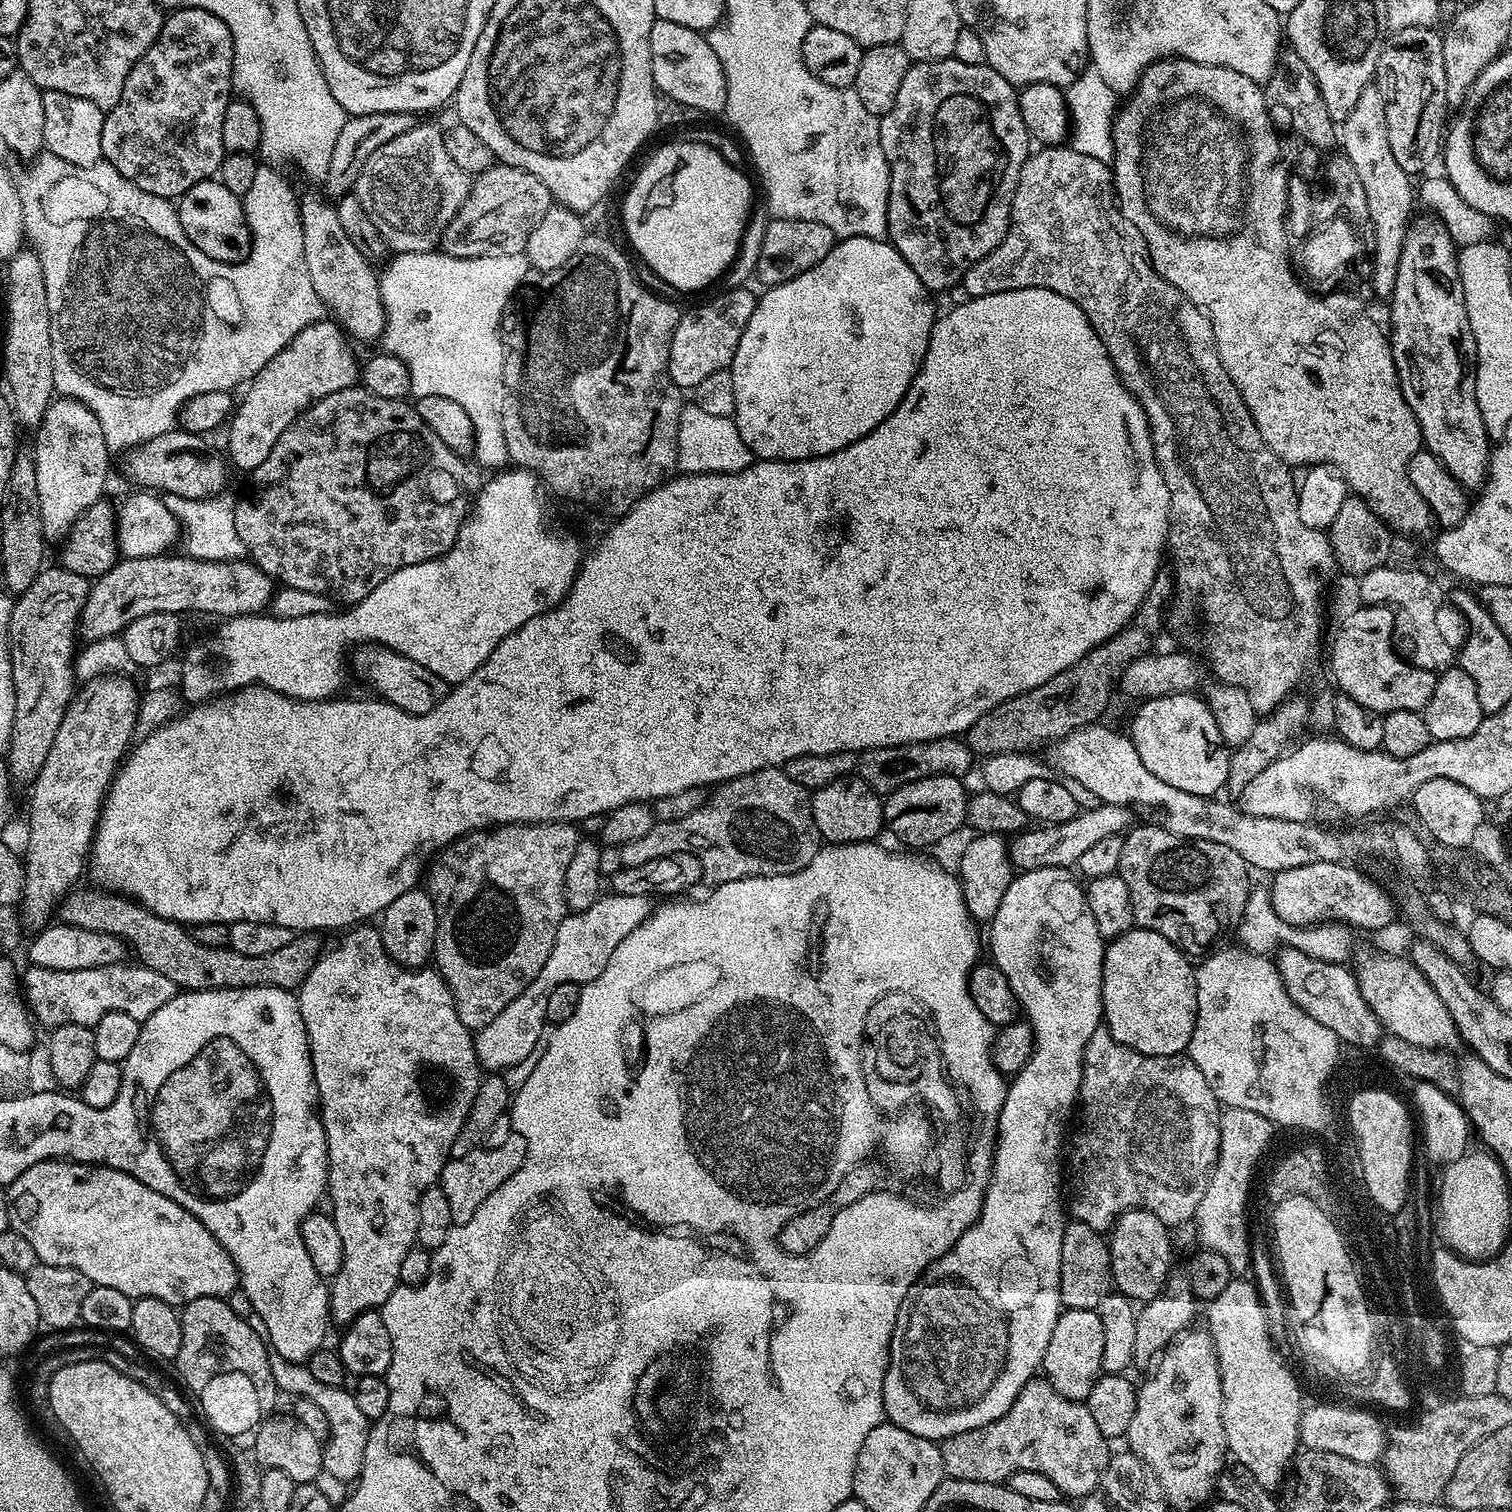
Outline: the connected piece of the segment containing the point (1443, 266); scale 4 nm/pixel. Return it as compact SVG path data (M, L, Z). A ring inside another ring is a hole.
M1435 215L1418 216L1408 225L1398 264L1398 278L1390 297L1390 339L1394 366L1398 370L1402 394L1414 418L1420 423L1423 447L1434 453L1465 489L1479 489L1488 475L1490 437L1482 422L1482 410L1478 410L1476 343L1470 330L1470 318L1466 314L1466 298L1462 290L1458 263L1458 245L1452 240L1443 222Z

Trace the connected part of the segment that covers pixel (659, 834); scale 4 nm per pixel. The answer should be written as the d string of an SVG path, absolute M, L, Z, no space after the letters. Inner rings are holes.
M779 767L763 768L757 772L751 772L745 776L739 776L733 780L725 780L723 784L715 789L716 792L707 797L704 805L698 810L694 810L694 814L686 814L686 818L678 818L677 820L661 820L653 823L650 834L646 834L643 838L634 838L634 842L619 845L620 857L625 868L630 866L642 866L646 862L654 862L658 858L662 858L666 854L674 854L675 852L695 852L699 855L701 861L706 865L706 872L713 876L713 881L723 882L725 880L741 880L747 876L777 876L778 874L790 874L797 872L806 867L814 858L814 854L818 854L822 847L820 831L816 829L816 823L812 817L812 801L809 793L802 786L798 786L798 782L794 782Z

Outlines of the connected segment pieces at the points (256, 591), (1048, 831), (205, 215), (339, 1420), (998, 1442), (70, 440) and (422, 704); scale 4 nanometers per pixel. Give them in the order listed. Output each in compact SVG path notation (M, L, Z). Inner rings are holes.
M147 556L120 558L110 571L95 577L80 611L81 641L119 637L124 627L146 614L159 612L213 612L219 618L254 616L273 602L274 581L247 559L195 560L193 556Z
M1101 804L1077 812L1074 818L1070 818L1070 822L1032 826L1015 833L1008 844L1008 857L1012 860L1013 869L1020 872L1029 872L1035 868L1071 869L1092 843L1099 842L1101 838L1121 835L1133 823L1128 812L1131 811L1122 804Z
M205 182L190 186L190 190L186 190L178 202L182 230L190 238L190 242L194 242L198 250L202 250L202 254L223 264L239 264L248 255L253 229L248 229L247 218L240 216L241 201L225 192L220 183Z
M275 1350L269 1351L268 1370L269 1379L274 1381L281 1393L292 1392L293 1395L306 1397L308 1401L317 1403L322 1414L325 1414L328 1424L328 1439L324 1446L322 1464L325 1475L342 1482L351 1483L358 1480L365 1462L366 1444L369 1441L372 1422L359 1409L355 1395L342 1386L336 1388L323 1385L305 1365L290 1363Z
M1033 1378L1022 1386L1018 1398L994 1422L982 1426L978 1430L966 1430L966 1434L954 1434L949 1440L940 1444L940 1453L944 1463L944 1471L951 1479L969 1480L970 1482L990 1482L998 1484L1006 1482L1016 1472L1034 1470L1038 1474L1046 1474L1054 1486L1065 1496L1083 1498L1088 1496L1098 1486L1104 1469L1108 1467L1109 1441L1098 1430L1094 1417L1090 1415L1087 1403L1062 1398L1054 1386L1043 1378Z
M71 398L53 399L35 436L34 459L44 535L49 541L60 542L67 536L72 523L81 519L85 510L105 495L110 450L96 415L82 402Z
M371 642L357 647L351 653L350 668L351 671L353 668L377 692L375 695L379 699L386 700L416 717L432 712L434 706L441 704L450 691L449 685L445 684L442 678L438 678L434 670L418 666L418 662L402 655L401 652L395 652L393 648L385 648Z

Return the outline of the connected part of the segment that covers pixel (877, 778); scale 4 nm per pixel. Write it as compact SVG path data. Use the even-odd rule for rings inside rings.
M943 736L937 740L866 748L859 753L856 772L860 779L866 782L866 786L870 786L878 793L887 794L910 782L918 782L922 778L930 778L931 776L967 777L967 772L972 768L972 760L974 761L974 754L963 739L955 736Z

